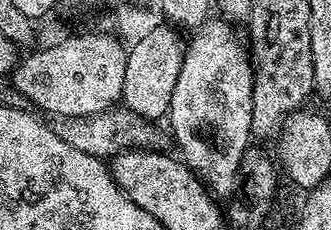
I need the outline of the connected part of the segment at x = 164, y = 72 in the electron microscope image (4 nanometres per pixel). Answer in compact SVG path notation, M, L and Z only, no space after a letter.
M161 23L143 40L127 50L126 72L123 77L123 106L144 119L157 121L167 116L170 100L174 93L181 62L184 60L185 44L173 26Z

